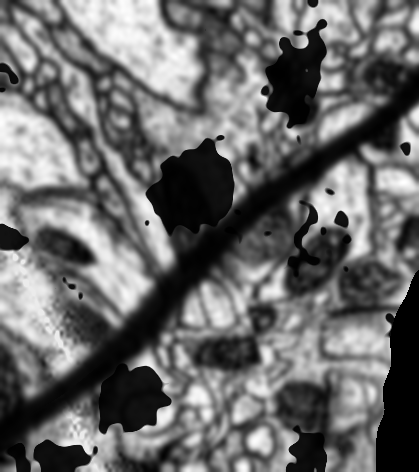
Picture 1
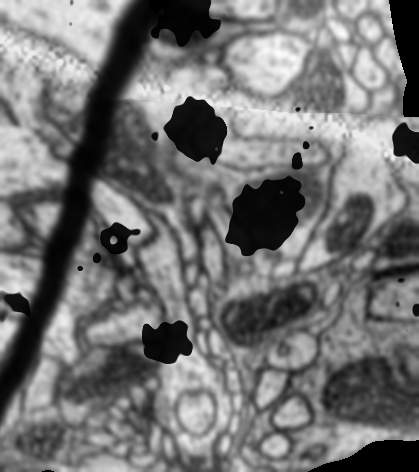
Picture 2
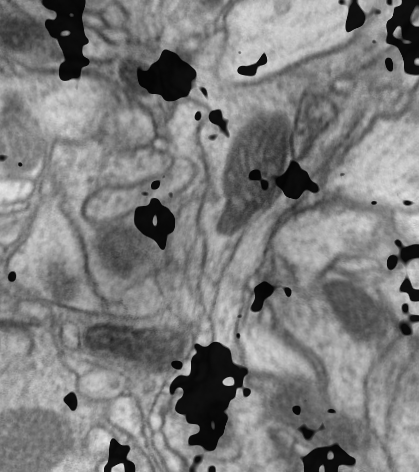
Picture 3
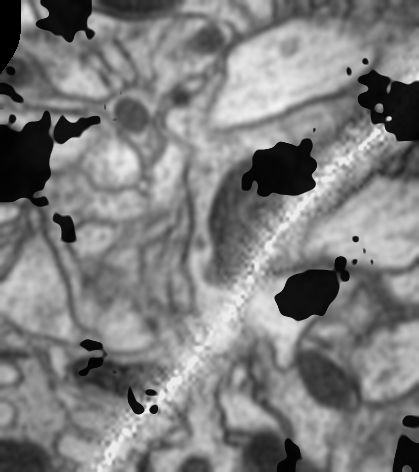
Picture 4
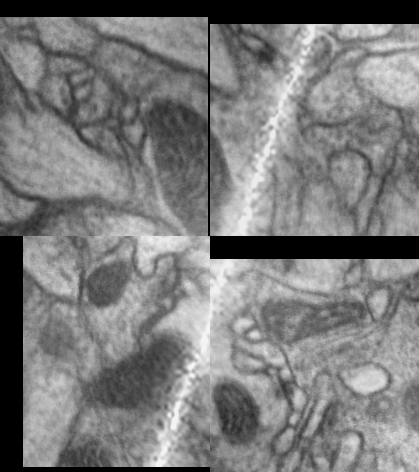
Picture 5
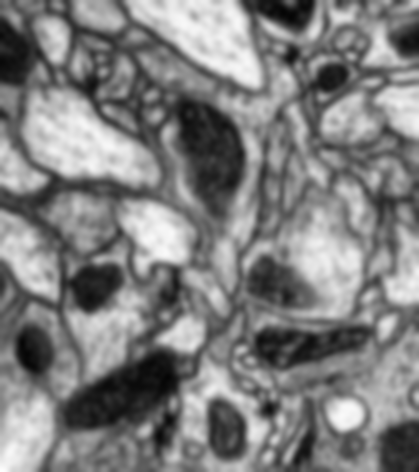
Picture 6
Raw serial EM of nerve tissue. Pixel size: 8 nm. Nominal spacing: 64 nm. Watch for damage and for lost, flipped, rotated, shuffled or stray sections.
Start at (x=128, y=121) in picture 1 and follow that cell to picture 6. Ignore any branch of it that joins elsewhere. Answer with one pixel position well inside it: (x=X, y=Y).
(x=125, y=72)

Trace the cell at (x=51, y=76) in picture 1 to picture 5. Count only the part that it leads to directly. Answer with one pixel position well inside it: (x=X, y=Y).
(x=64, y=65)

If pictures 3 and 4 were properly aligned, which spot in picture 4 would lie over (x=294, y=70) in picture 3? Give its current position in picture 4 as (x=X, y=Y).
(x=297, y=112)

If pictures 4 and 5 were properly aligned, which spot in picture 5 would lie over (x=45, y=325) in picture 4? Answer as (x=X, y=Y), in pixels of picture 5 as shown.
(x=391, y=265)

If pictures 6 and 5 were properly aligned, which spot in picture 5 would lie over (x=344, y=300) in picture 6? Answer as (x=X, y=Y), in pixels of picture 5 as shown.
(x=336, y=276)

